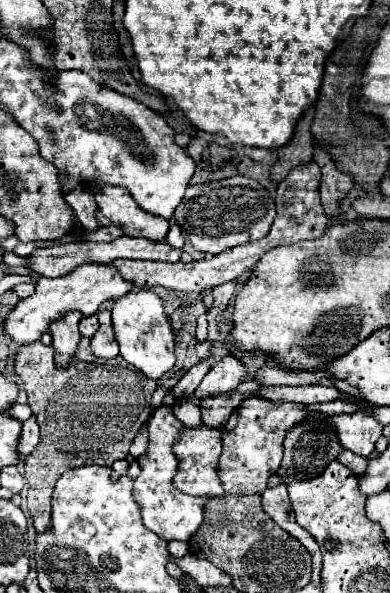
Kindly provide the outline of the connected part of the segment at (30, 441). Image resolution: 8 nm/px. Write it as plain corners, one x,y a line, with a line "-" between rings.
30,416
22,424
22,434
18,440
18,454
28,456
36,448
38,440
40,440
40,432
38,432
38,424
36,424
36,416

